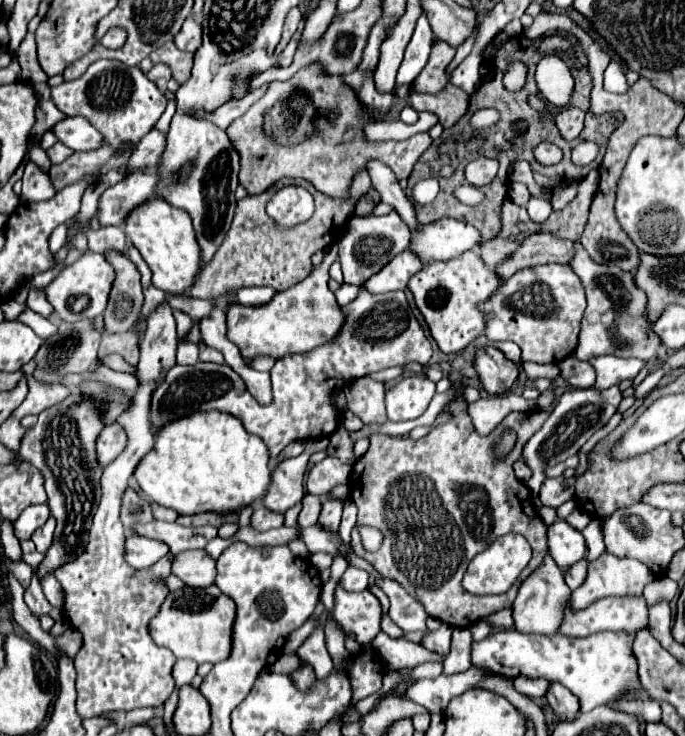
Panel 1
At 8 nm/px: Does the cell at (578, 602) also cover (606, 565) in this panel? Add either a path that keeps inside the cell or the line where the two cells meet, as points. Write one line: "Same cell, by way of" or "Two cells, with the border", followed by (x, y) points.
Same cell, by way of (606, 591)

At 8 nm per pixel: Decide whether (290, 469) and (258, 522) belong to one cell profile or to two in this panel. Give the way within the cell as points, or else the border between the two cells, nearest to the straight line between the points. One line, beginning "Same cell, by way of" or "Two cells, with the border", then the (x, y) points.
Two cells, with the border (261, 502), (262, 505), (265, 505), (265, 508), (268, 508), (269, 510), (272, 510), (276, 513), (284, 514)

